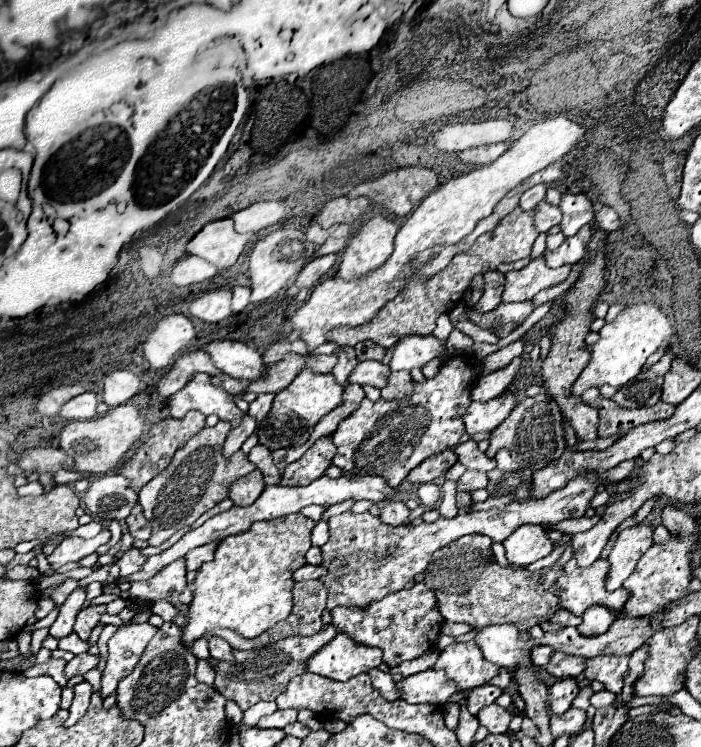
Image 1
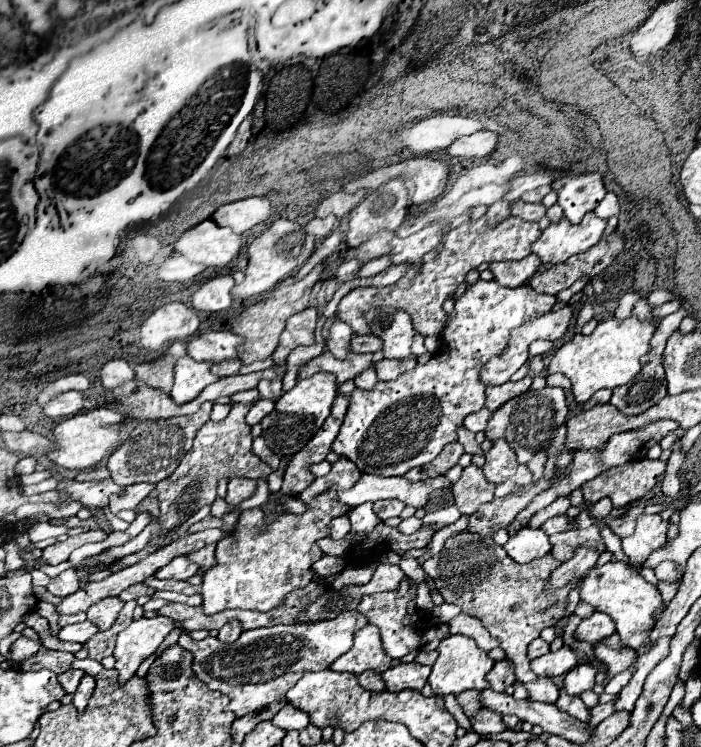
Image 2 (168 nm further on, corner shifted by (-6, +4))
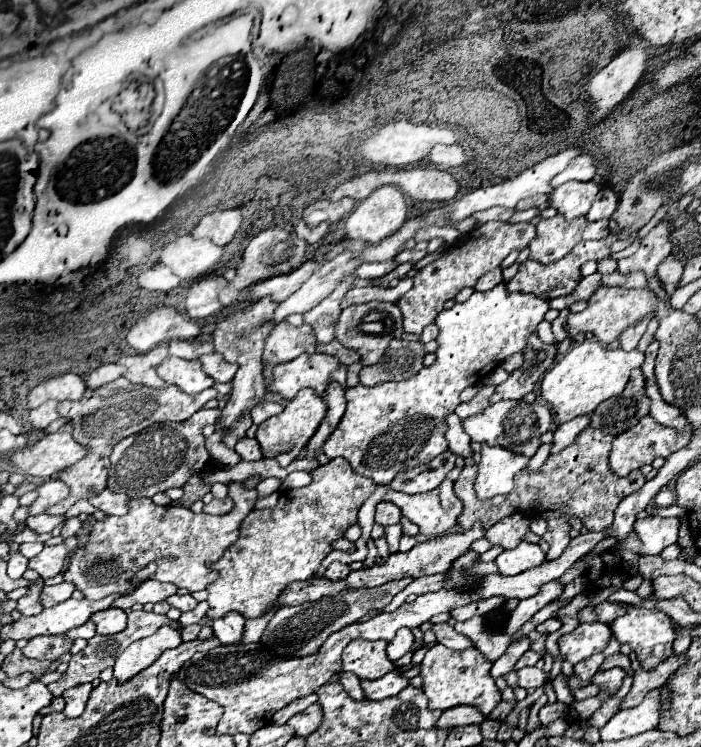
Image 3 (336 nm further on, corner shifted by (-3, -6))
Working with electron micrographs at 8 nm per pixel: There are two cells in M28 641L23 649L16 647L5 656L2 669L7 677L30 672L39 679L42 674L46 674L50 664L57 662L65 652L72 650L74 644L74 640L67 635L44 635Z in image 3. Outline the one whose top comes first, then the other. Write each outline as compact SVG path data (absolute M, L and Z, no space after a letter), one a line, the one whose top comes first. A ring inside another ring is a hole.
M44 635L28 641L22 654L26 658L48 660L49 663L57 662L65 652L72 650L74 644L74 640L67 635Z
M16 647L9 655L5 656L2 669L7 677L16 677L24 672L30 672L36 675L36 679L39 679L42 674L46 674L50 664L48 660L26 658L22 654L22 649Z

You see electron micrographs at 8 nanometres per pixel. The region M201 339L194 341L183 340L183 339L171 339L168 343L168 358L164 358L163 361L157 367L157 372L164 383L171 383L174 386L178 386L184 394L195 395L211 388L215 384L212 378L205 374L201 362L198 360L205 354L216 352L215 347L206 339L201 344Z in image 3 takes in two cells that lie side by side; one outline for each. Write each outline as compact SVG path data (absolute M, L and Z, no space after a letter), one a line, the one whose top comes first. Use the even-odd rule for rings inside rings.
M171 339L168 343L168 357L174 356L184 360L196 360L205 354L216 352L209 339L206 339L203 344L200 341L202 340Z
M174 356L164 358L157 367L157 372L164 383L174 384L188 395L199 394L215 384L213 379L205 374L198 359L184 360Z

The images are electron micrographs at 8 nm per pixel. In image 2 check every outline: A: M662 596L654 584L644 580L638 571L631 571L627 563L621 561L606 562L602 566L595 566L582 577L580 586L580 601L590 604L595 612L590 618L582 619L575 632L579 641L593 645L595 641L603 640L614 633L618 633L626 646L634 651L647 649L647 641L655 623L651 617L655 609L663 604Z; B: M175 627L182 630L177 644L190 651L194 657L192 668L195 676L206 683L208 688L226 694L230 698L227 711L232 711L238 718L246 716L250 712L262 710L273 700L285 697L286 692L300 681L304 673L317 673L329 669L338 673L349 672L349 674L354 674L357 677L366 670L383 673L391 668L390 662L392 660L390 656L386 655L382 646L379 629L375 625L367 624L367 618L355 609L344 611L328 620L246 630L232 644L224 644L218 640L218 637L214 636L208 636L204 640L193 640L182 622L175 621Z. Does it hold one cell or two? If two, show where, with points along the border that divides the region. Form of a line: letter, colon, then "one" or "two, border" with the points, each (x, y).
A: two, border (595, 611), (603, 611), (613, 622), (615, 630)
B: two, border (367, 624), (359, 627), (352, 634), (352, 644), (329, 668)

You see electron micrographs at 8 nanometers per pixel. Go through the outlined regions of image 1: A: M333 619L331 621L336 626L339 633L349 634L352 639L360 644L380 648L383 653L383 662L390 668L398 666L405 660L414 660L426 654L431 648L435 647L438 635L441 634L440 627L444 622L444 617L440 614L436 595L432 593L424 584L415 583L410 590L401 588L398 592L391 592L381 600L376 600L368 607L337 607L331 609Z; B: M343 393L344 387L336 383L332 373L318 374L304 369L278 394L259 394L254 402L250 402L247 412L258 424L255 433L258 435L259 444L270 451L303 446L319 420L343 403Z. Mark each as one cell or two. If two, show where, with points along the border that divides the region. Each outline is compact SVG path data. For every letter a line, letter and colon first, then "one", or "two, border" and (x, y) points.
A: one
B: two, border (275, 395), (270, 404), (270, 409), (258, 424)

